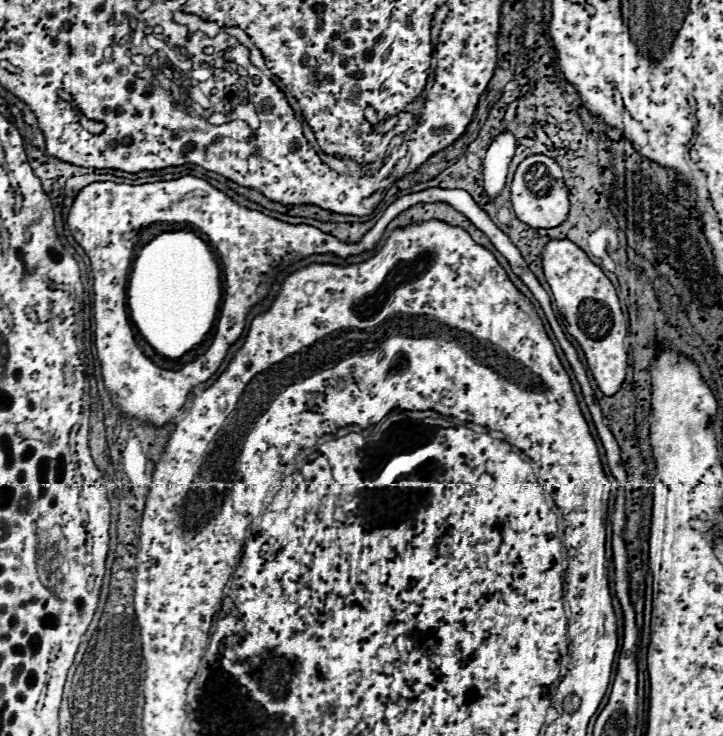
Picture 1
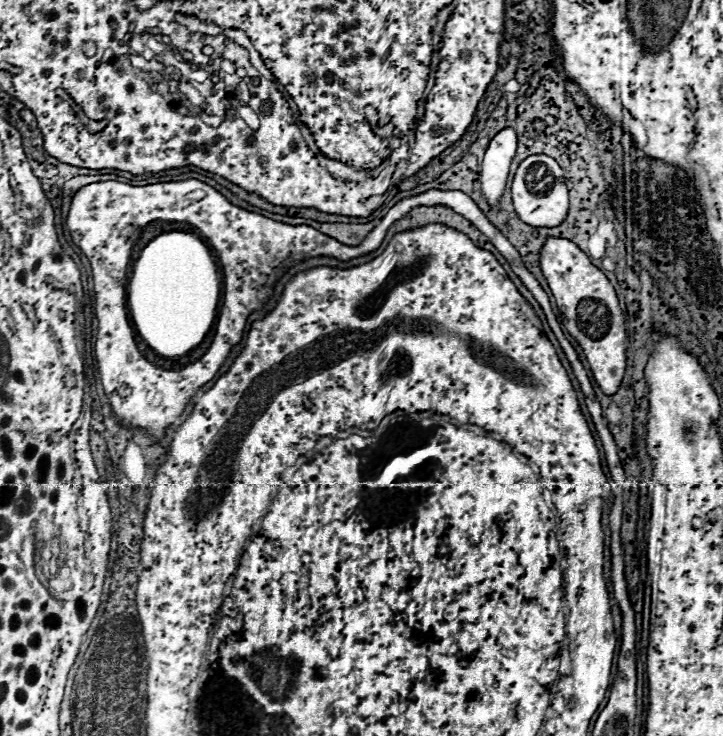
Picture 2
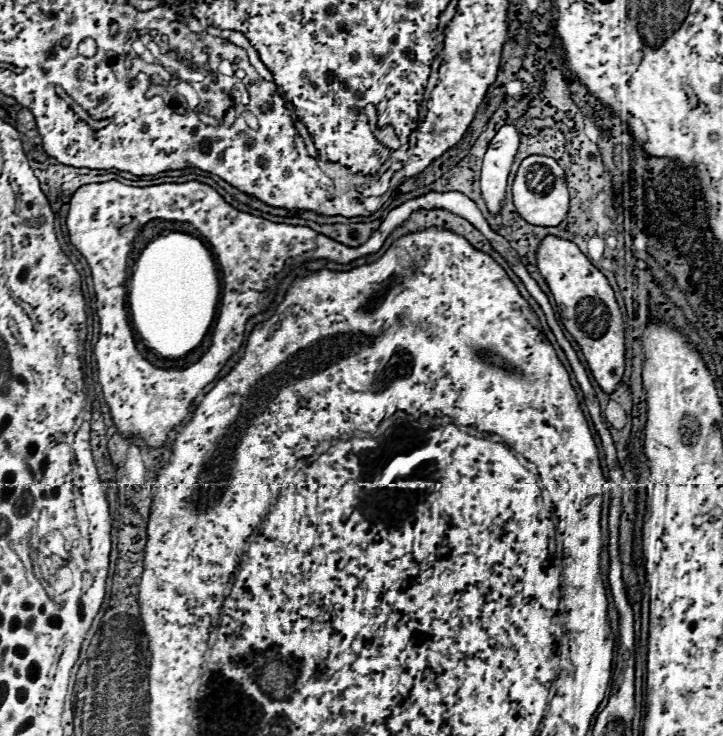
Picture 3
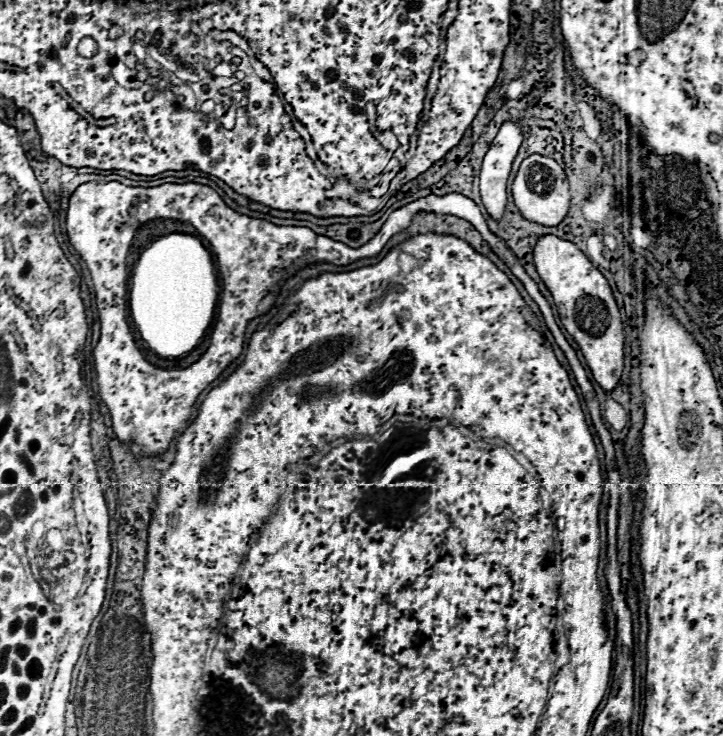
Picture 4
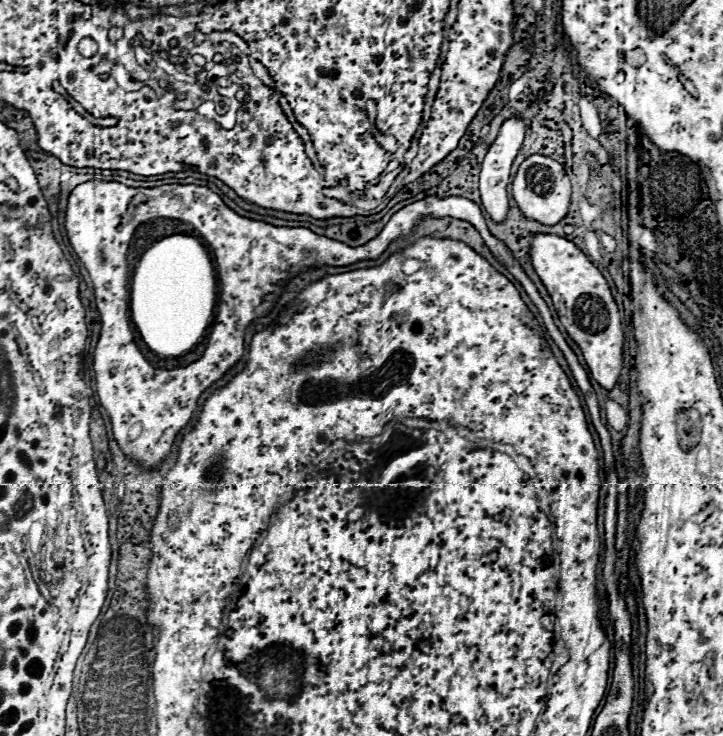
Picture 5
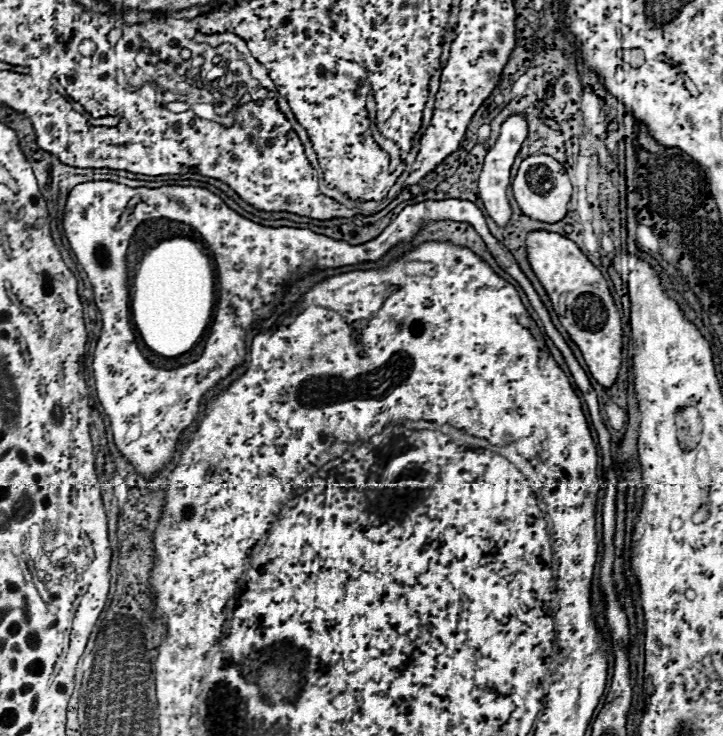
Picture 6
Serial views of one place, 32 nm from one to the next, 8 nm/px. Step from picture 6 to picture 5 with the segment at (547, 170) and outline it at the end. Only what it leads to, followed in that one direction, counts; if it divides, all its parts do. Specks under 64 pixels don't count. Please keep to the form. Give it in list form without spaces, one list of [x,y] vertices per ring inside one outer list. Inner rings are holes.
[[[532,154],[518,168],[518,174],[512,182],[512,196],[522,214],[530,220],[536,220],[540,224],[558,224],[568,214],[570,180],[556,160],[542,154]]]

